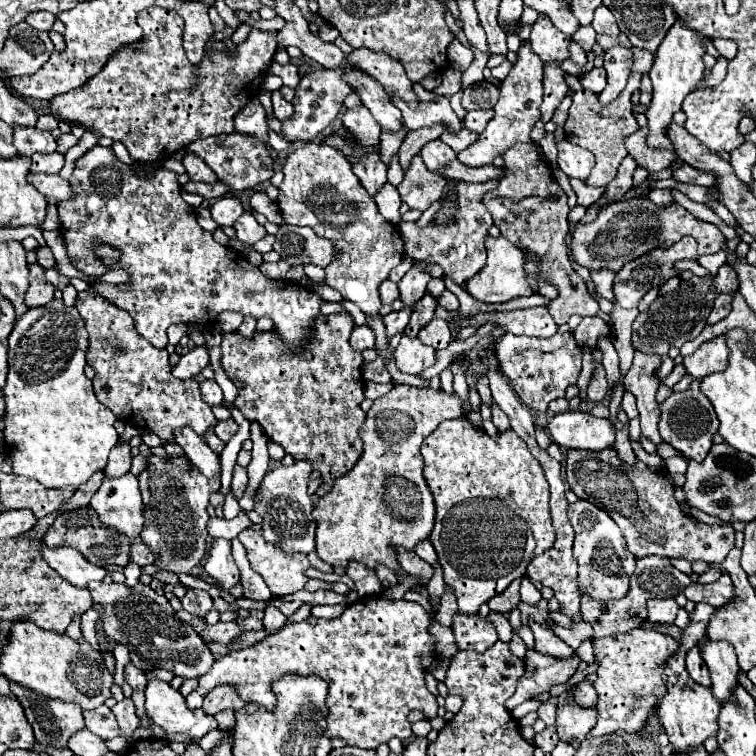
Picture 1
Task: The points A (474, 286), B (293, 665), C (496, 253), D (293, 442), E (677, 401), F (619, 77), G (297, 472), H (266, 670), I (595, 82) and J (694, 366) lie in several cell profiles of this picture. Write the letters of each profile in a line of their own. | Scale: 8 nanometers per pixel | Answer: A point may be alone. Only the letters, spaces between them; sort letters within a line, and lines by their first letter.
A C
B H
D
E
F
G
I
J

